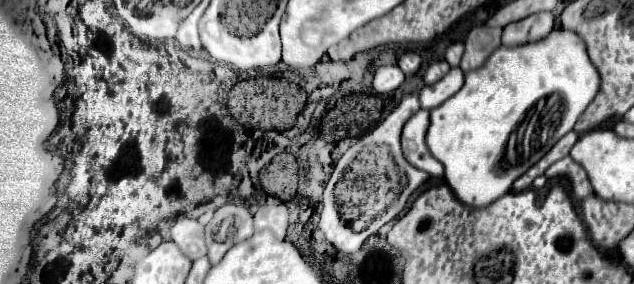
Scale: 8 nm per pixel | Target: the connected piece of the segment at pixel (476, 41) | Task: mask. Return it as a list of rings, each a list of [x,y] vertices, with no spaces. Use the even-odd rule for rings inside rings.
[[[479,25],[473,27],[465,39],[465,55],[461,59],[461,69],[473,71],[485,63],[485,59],[501,45],[501,29]]]

